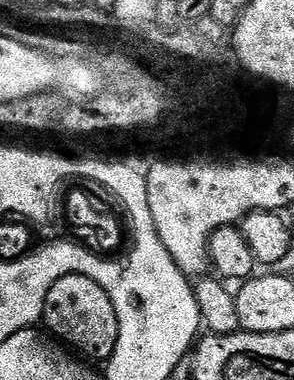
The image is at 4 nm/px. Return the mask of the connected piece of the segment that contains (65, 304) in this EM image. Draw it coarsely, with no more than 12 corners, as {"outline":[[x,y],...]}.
{"outline":[[87,272],[46,295],[47,332],[107,362],[120,332],[114,303]]}

